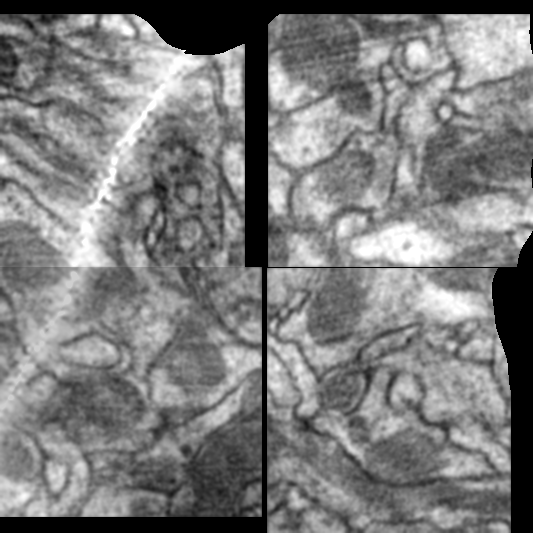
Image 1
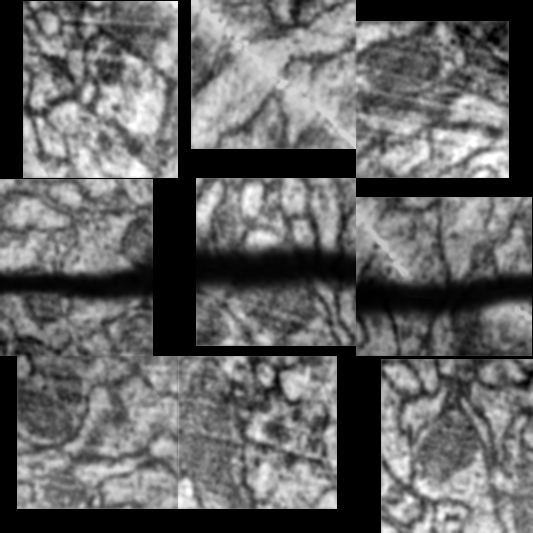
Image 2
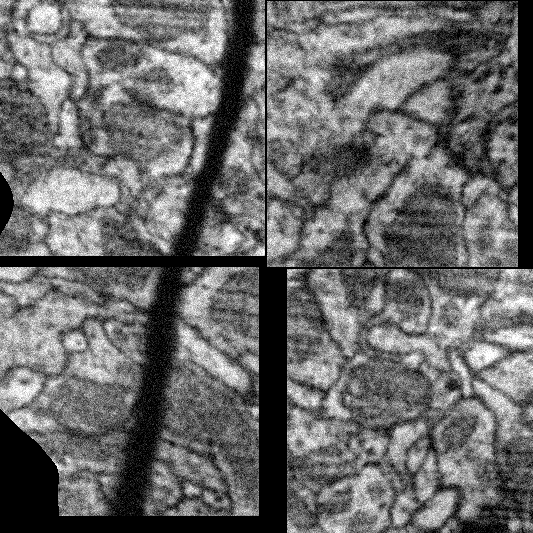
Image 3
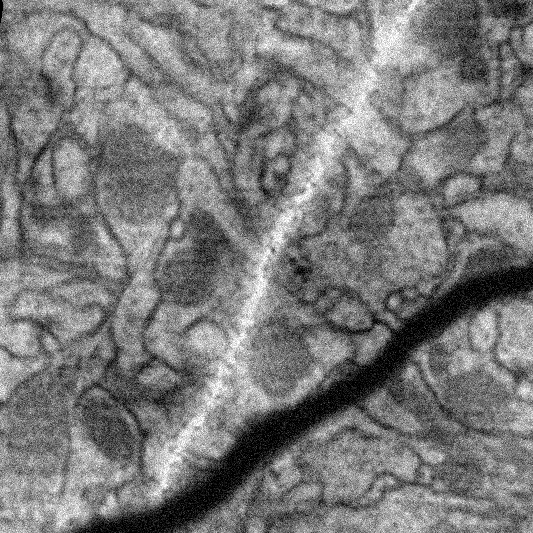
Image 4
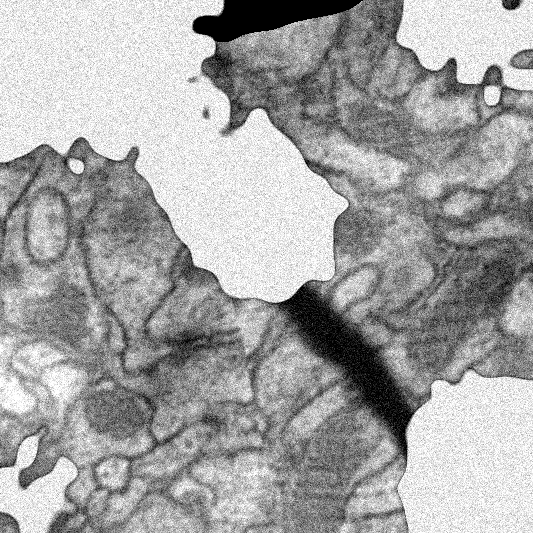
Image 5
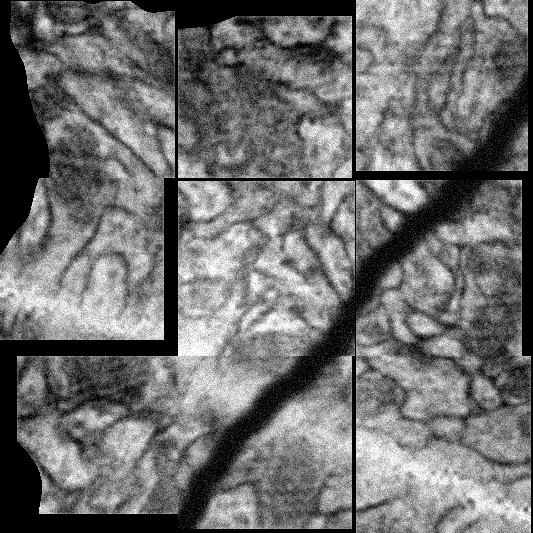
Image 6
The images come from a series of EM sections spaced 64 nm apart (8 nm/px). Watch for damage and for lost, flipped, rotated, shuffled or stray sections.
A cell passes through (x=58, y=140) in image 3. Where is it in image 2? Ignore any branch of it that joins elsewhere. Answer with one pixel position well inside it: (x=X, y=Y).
(x=54, y=146)

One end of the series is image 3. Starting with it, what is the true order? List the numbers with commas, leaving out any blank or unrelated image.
3, 1, 4, 2, 5, 6

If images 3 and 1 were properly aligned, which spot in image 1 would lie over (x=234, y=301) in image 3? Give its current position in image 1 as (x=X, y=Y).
(x=205, y=356)

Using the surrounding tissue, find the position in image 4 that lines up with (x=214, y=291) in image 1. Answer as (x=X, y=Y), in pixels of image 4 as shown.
(x=303, y=275)

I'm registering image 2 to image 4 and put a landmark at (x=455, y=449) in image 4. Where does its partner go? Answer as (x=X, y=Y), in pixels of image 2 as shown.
(x=71, y=468)

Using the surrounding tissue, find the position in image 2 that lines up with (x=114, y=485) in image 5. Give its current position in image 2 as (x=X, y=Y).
(x=447, y=530)

